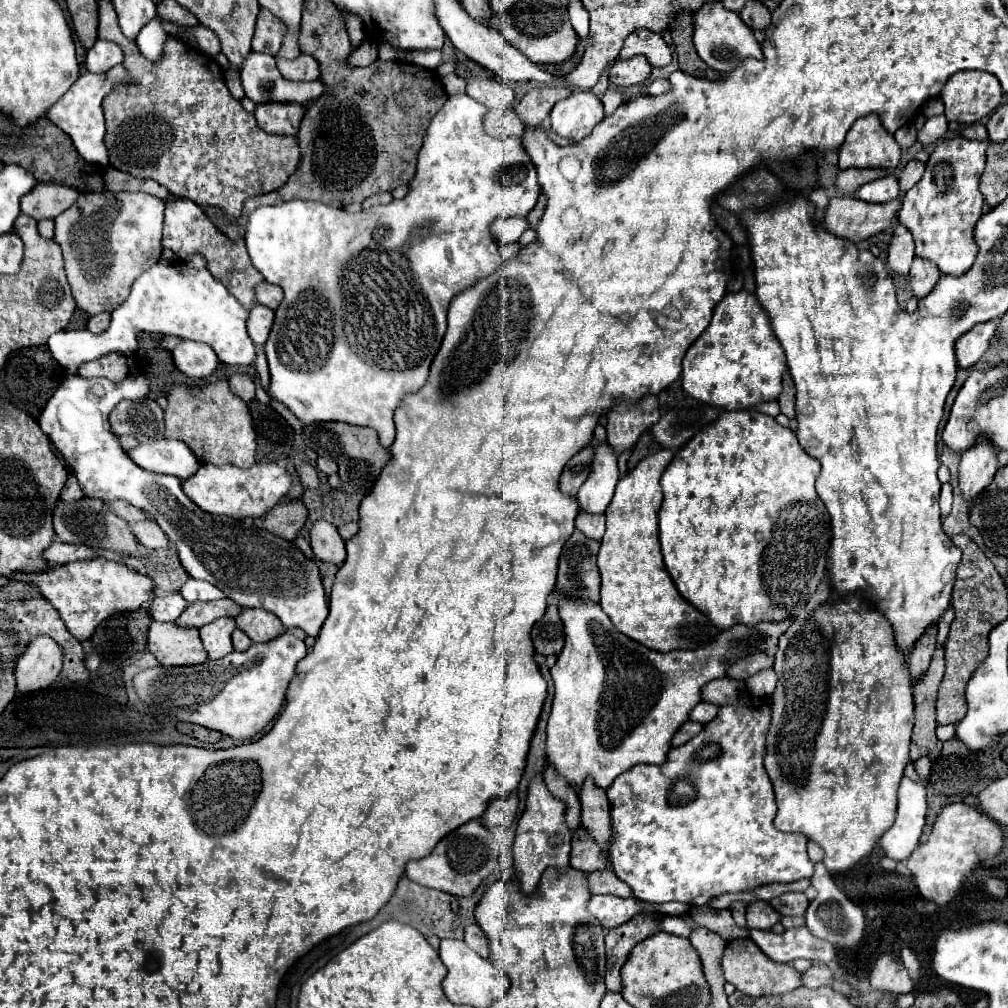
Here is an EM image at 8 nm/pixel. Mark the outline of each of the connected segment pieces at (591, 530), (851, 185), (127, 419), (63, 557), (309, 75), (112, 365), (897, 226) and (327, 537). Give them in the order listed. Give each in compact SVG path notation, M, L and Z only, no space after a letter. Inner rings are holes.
M580 511L576 517L576 529L582 531L590 539L602 539L606 527L604 527L604 517L602 515L588 515L586 511Z
M844 169L836 177L836 187L840 187L840 191L854 193L860 185L870 183L884 175L886 175L886 171L876 171L876 169Z
M152 399L120 401L110 413L110 425L116 435L132 435L140 443L164 437L162 409Z
M54 541L46 551L42 551L42 559L48 563L70 563L78 559L92 559L96 555L94 549L84 547L84 545L70 545L70 543L60 543Z
M300 55L292 61L286 59L276 59L278 61L278 69L282 73L284 79L290 81L314 81L320 77L320 67L316 63L314 57L310 55Z
M106 353L94 361L82 363L82 367L78 367L78 375L80 377L106 377L112 383L120 383L122 379L128 377L128 365L126 365L126 357L122 353Z
M894 221L894 237L888 249L888 265L896 273L908 273L912 259L914 259L914 239L902 223Z
M316 521L310 529L310 545L314 555L320 561L330 561L342 565L346 559L344 539L338 535L338 529L328 521Z

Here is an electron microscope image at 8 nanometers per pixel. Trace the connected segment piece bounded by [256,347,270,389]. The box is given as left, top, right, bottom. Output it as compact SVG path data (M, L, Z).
M262 347L258 349L256 369L258 369L258 375L260 375L260 379L262 379L262 387L266 389L266 387L268 387L268 379L270 379L270 375L268 375L268 361L266 361L266 353L264 353L264 349L262 349Z

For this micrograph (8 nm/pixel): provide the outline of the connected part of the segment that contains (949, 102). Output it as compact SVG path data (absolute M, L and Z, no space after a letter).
M958 71L948 79L940 97L948 121L972 125L988 117L1000 105L1002 87L992 73Z

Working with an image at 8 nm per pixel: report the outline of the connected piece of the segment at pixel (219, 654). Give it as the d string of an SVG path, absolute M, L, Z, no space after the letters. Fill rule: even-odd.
M216 619L210 625L204 625L198 629L204 649L208 653L208 659L222 659L234 651L232 639L230 639L234 629L236 629L234 619Z

